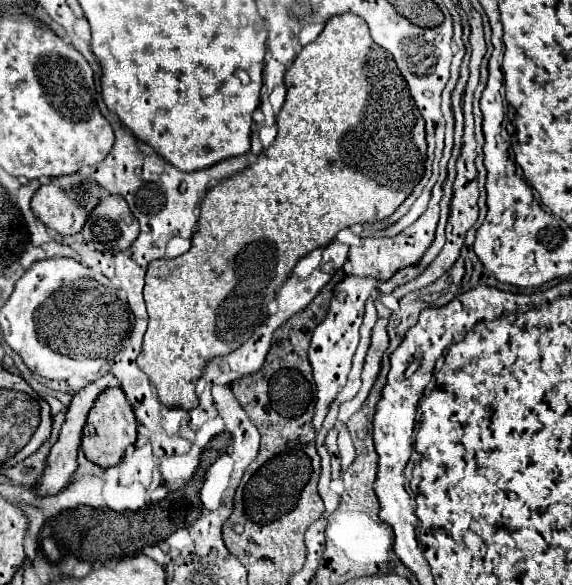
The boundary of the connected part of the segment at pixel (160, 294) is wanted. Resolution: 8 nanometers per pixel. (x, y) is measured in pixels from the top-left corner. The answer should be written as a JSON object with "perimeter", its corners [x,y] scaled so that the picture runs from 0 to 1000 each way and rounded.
{"perimeter":[[[586,27],[586,34],[582,31],[572,34],[572,44],[554,62],[554,68],[537,75],[516,96],[512,109],[498,123],[502,168],[498,168],[495,185],[484,195],[484,232],[477,239],[477,246],[453,260],[449,277],[442,284],[432,284],[428,291],[386,308],[379,318],[362,325],[362,332],[348,352],[351,366],[348,366],[348,379],[344,379],[344,397],[334,407],[330,431],[323,431],[313,441],[299,441],[299,444],[278,441],[260,451],[257,472],[253,472],[253,496],[250,496],[250,506],[257,516],[257,533],[260,533],[260,561],[253,568],[250,598],[240,609],[240,622],[260,643],[260,650],[271,656],[278,684],[288,694],[316,694],[320,701],[334,701],[344,694],[341,656],[351,646],[351,632],[358,629],[358,619],[369,615],[372,609],[390,605],[393,602],[390,591],[404,591],[404,598],[407,598],[407,595],[421,591],[428,581],[435,581],[442,564],[463,547],[467,520],[481,506],[481,496],[502,479],[502,472],[509,468],[509,462],[516,458],[516,451],[523,448],[526,438],[533,438],[547,424],[572,421],[593,393],[600,393],[614,383],[635,383],[635,379],[652,383],[656,376],[680,373],[694,359],[694,352],[705,349],[705,342],[722,328],[729,311],[736,308],[736,301],[743,294],[740,280],[747,270],[743,267],[743,260],[747,260],[743,209],[715,161],[708,133],[701,130],[701,123],[691,113],[694,106],[687,103],[687,96],[673,82],[663,82],[663,79],[638,82],[638,68],[642,65],[635,65],[635,55],[617,55],[617,38],[607,38],[603,27]]]}

